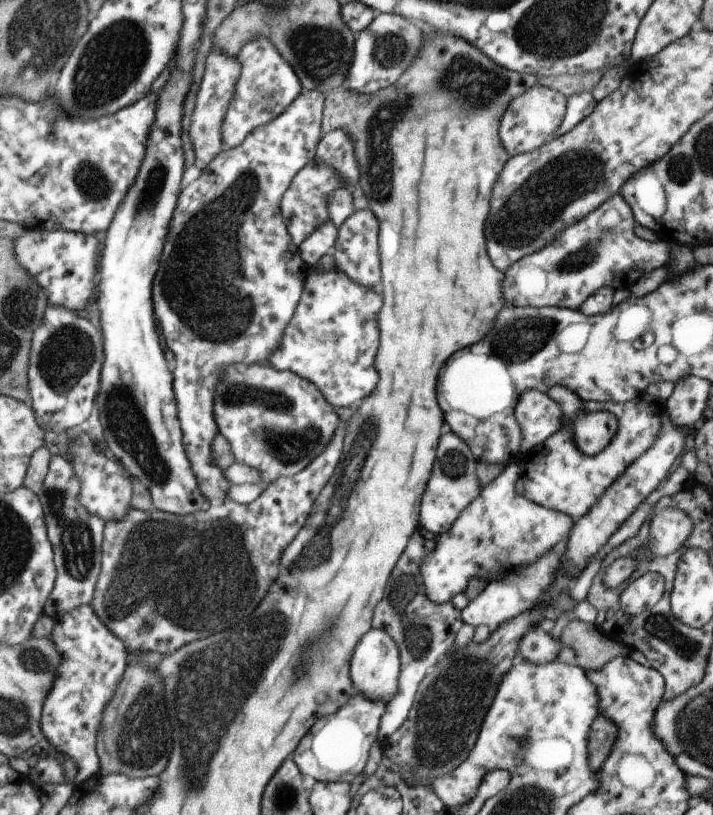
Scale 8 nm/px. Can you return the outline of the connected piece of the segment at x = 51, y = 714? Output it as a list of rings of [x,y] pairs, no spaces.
[[[88,604],[76,606],[58,616],[54,620],[50,638],[63,660],[57,666],[53,688],[45,696],[40,718],[41,732],[51,748],[57,750],[57,755],[69,756],[75,762],[77,773],[73,783],[81,784],[100,770],[96,736],[99,735],[104,709],[116,694],[129,654],[124,641],[105,628]]]

